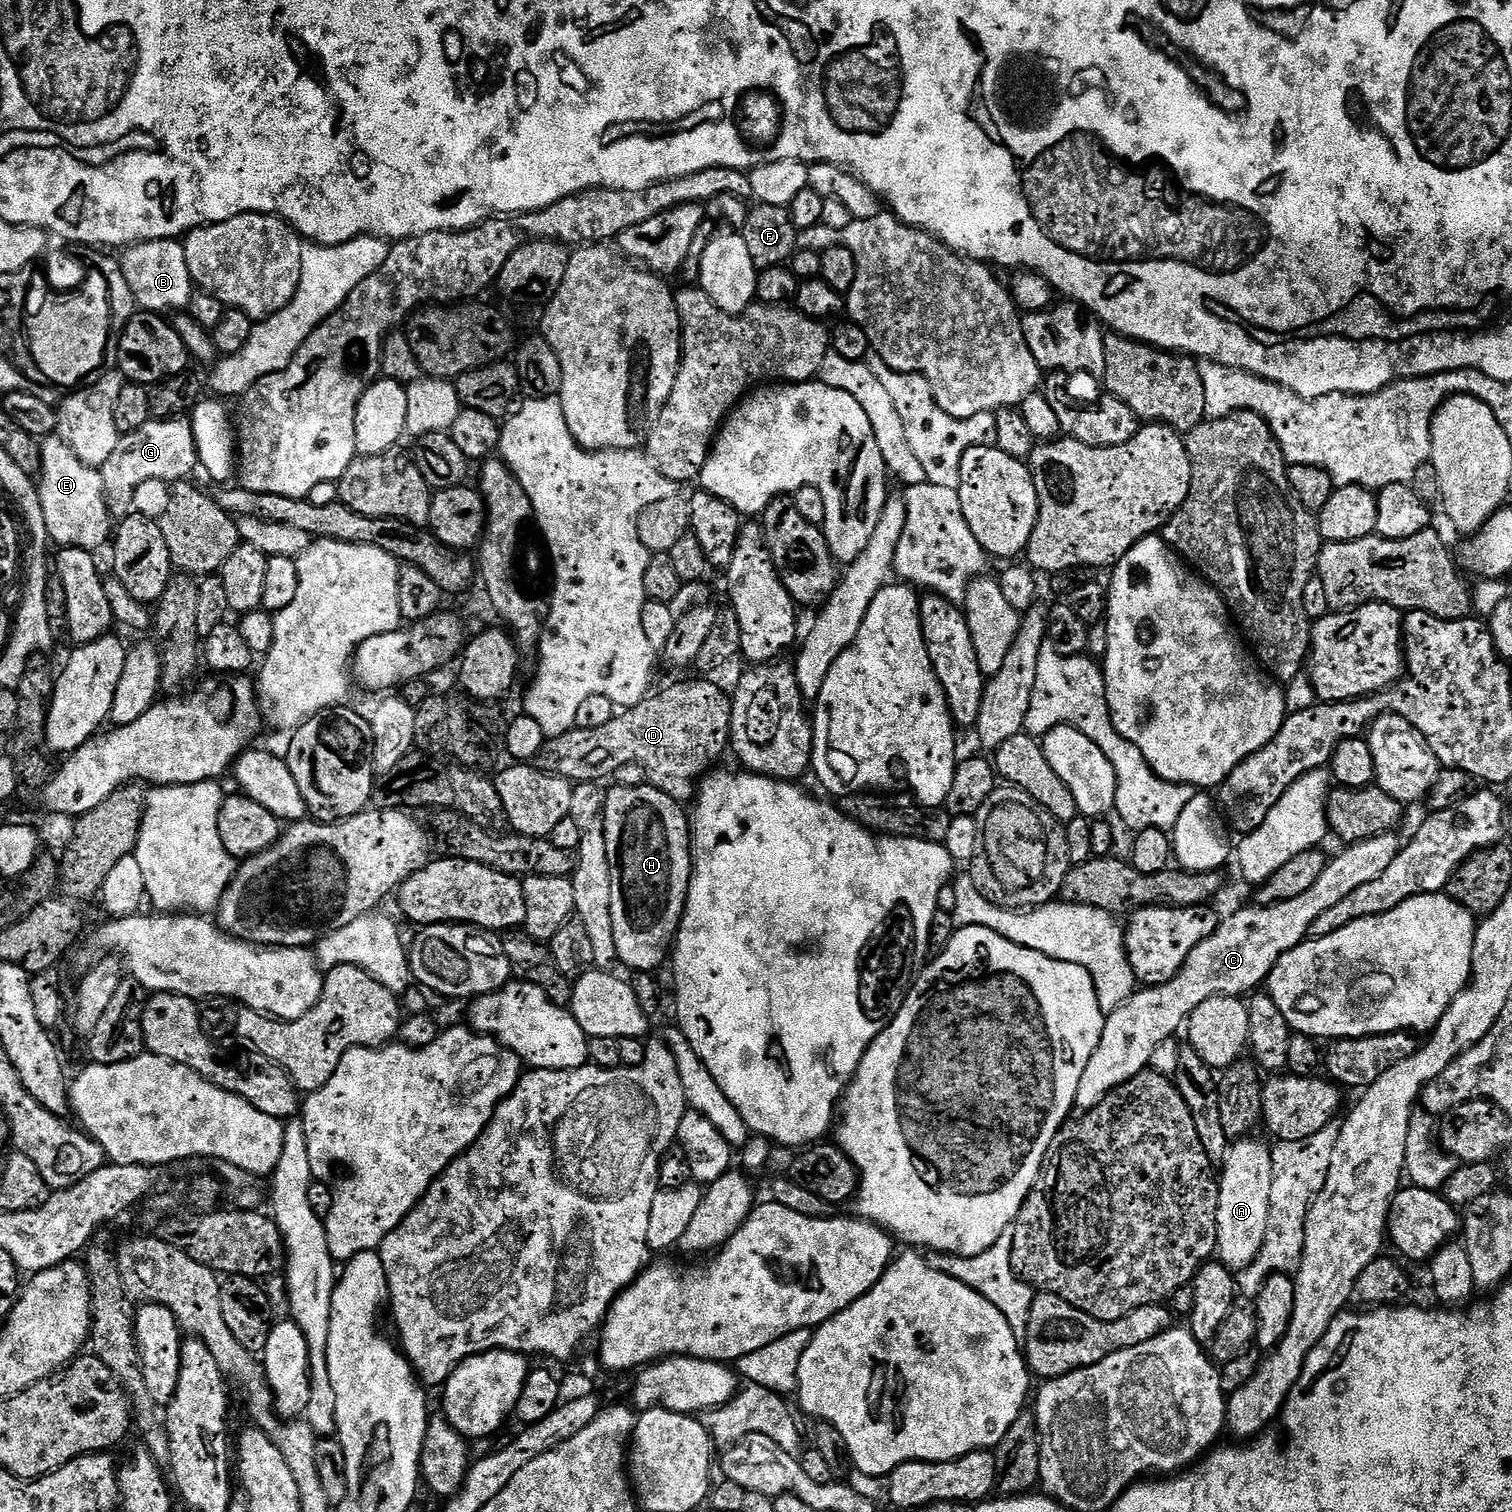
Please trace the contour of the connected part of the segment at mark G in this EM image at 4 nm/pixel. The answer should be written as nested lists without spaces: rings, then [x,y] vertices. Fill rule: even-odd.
[[[187,417],[175,420],[150,419],[138,430],[123,433],[118,446],[114,448],[103,467],[104,493],[107,498],[108,512],[113,519],[121,520],[131,515],[134,491],[143,482],[164,480],[169,484],[185,481],[195,468],[199,467],[193,426]]]

